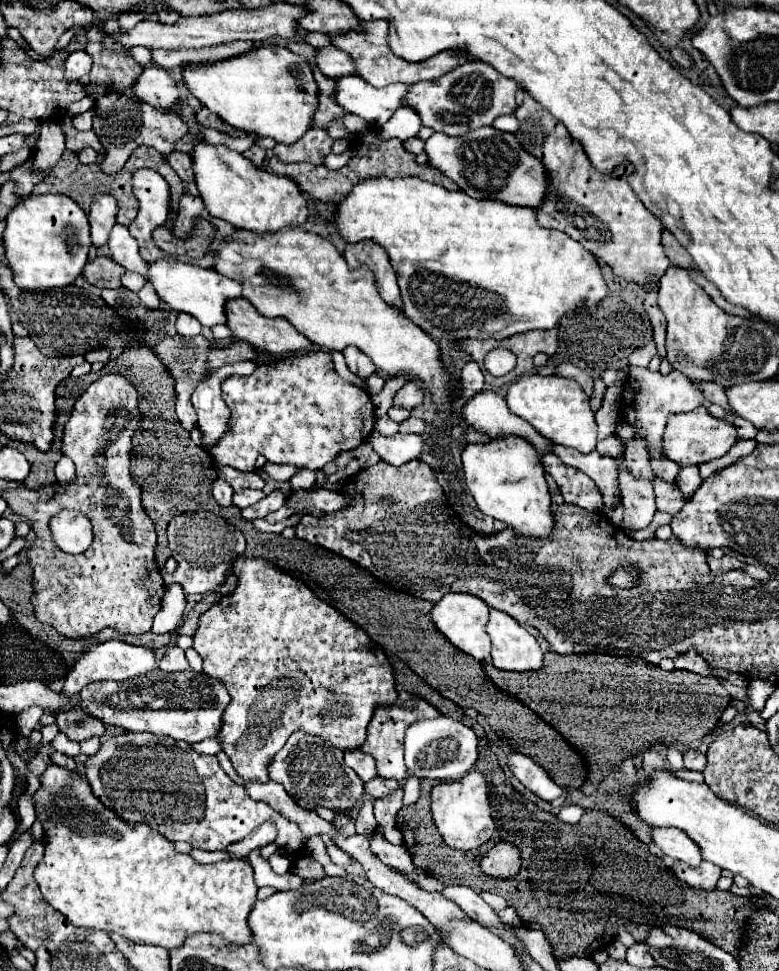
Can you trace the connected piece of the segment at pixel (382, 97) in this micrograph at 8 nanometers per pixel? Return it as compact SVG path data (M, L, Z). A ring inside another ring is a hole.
M347 75L335 79L333 97L335 103L347 113L363 117L369 125L383 125L399 107L409 85L393 83L377 89L357 75Z

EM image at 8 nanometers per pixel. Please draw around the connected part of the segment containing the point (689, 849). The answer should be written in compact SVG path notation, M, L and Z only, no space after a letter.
M653 827L651 829L651 839L665 855L669 855L677 861L683 861L691 867L697 867L703 861L697 843L693 843L681 829Z

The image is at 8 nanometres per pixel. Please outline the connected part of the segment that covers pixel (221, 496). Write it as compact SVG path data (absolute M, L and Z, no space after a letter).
M217 479L213 485L213 497L219 505L231 505L233 503L233 489L225 481Z

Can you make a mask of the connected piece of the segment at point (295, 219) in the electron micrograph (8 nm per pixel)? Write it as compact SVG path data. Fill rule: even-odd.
M199 141L193 145L191 163L195 173L195 185L211 217L223 219L237 229L249 229L259 235L277 231L281 227L299 227L307 219L307 203L289 177L279 177L257 169L247 157L225 147Z

